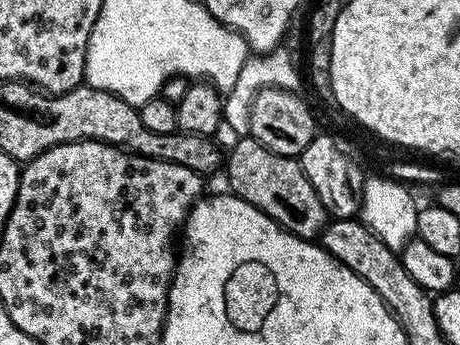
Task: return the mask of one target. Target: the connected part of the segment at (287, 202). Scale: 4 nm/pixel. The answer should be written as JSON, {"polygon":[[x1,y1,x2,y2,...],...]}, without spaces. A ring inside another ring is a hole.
{"polygon":[[248,134,235,140,231,153,225,156,225,172,227,168,227,184,234,195,245,202,257,206,269,218,273,218,285,230,303,240,314,241,322,233,329,219,325,206,321,206,321,198,317,198,317,190,305,178,305,170,294,156,282,156,269,150,260,140]]}

